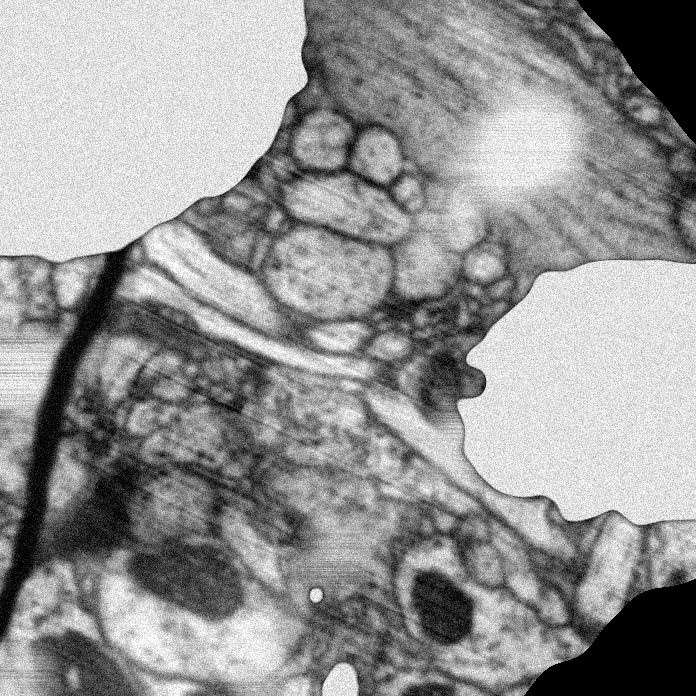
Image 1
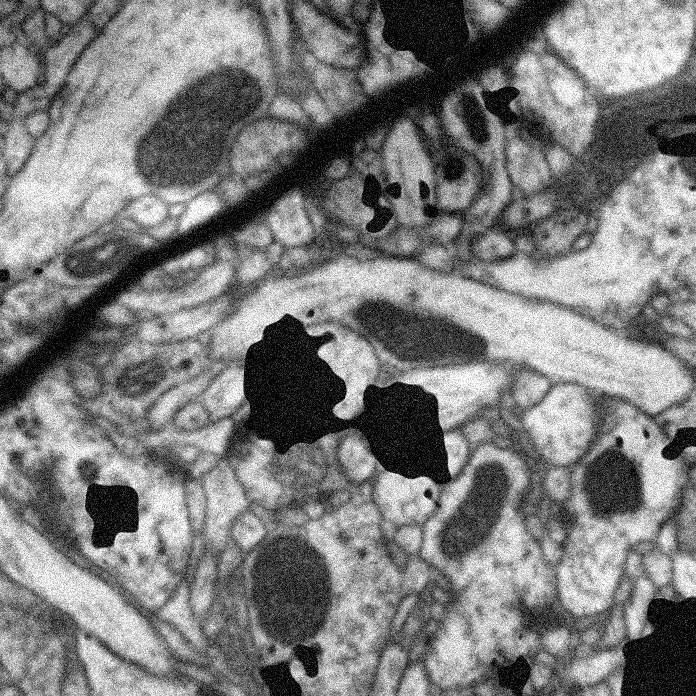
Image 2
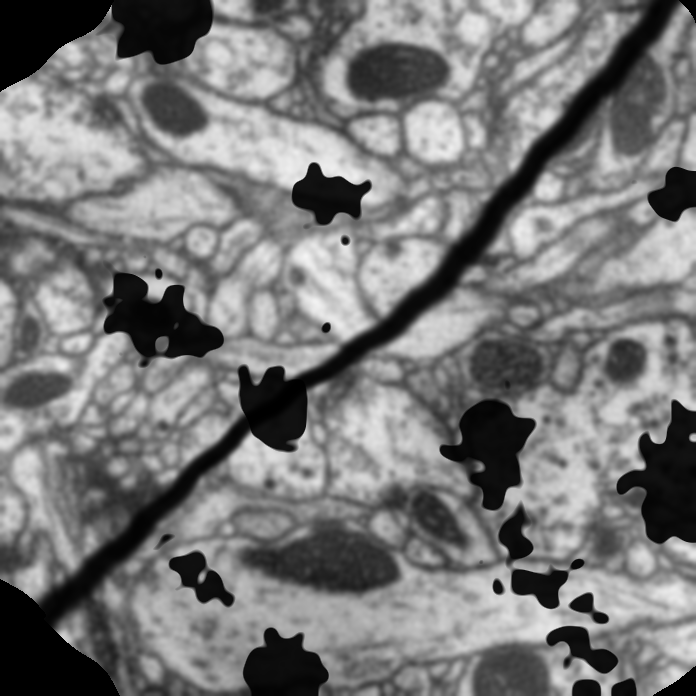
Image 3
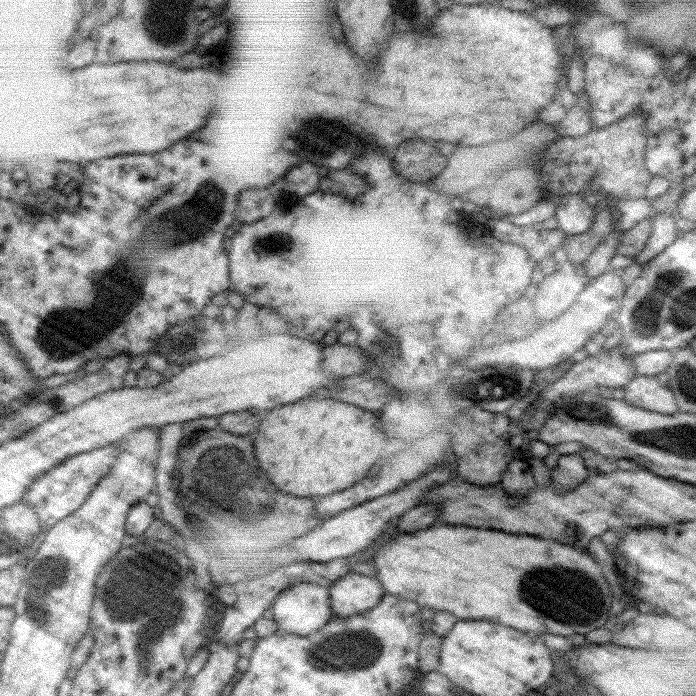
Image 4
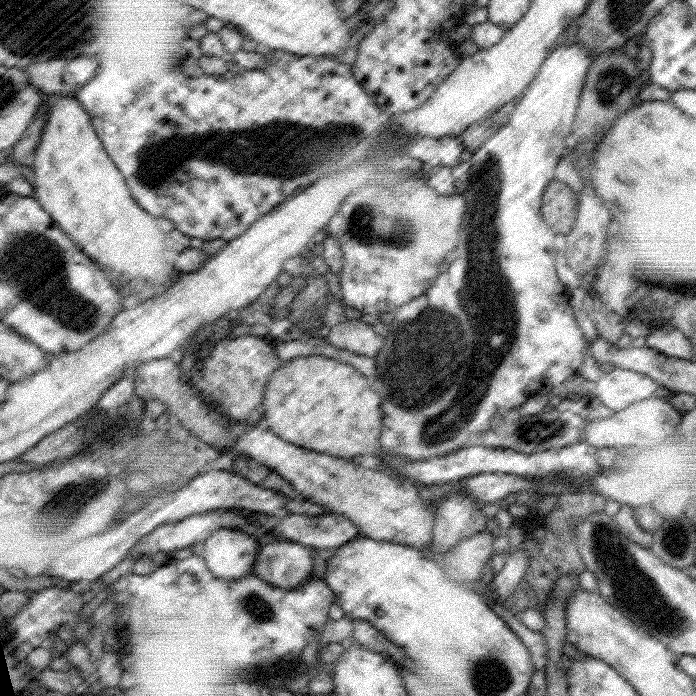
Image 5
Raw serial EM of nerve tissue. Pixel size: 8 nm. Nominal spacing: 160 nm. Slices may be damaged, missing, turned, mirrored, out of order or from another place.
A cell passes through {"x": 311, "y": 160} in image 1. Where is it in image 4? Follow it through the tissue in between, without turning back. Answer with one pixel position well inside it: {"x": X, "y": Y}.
{"x": 355, "y": 594}

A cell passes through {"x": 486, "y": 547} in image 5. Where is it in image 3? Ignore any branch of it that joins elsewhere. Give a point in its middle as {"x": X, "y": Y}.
{"x": 200, "y": 241}

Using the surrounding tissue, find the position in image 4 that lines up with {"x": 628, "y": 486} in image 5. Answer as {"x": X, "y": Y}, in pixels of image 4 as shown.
{"x": 624, "y": 369}

